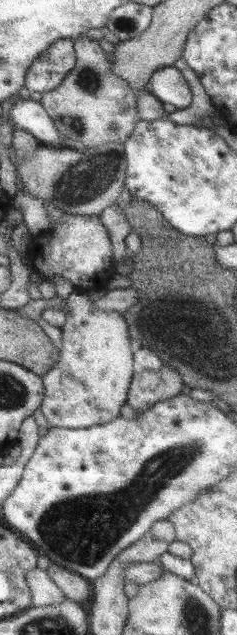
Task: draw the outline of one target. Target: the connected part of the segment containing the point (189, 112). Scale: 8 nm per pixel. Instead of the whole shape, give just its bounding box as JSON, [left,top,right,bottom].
[166,57,217,125]

